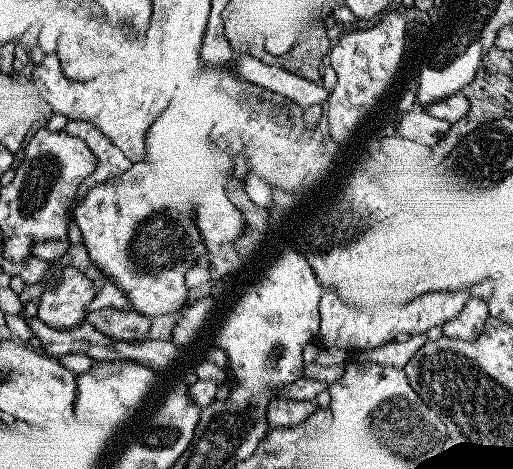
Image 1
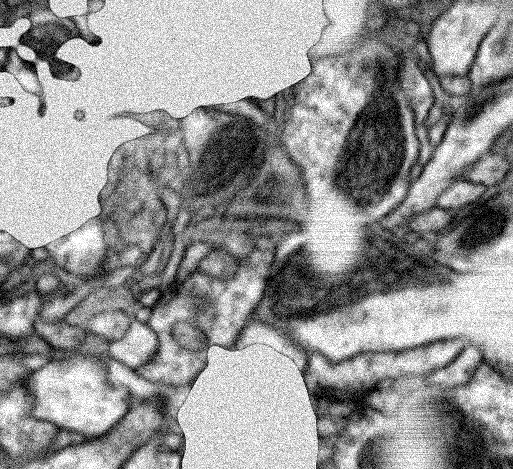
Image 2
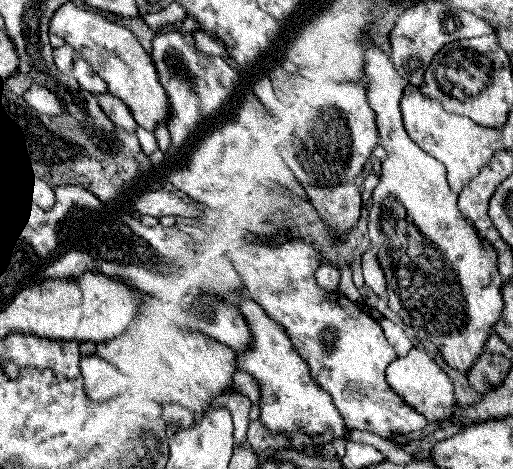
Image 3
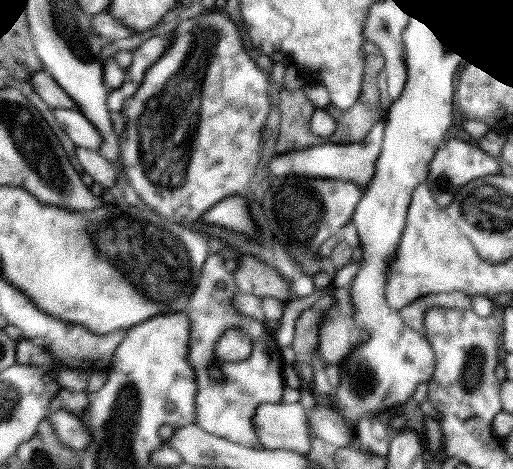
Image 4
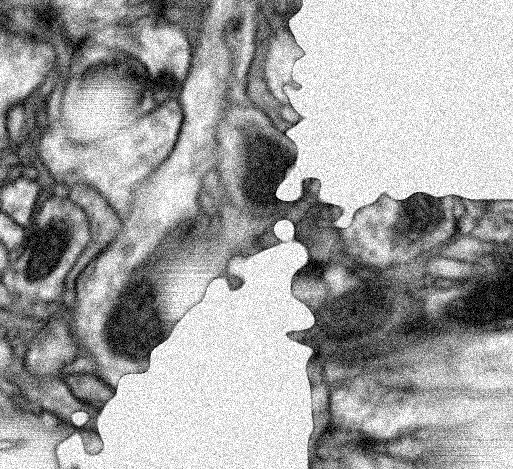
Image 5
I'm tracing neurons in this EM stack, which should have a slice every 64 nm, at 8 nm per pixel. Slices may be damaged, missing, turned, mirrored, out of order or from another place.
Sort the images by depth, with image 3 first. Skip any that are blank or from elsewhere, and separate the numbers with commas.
3, 5, 1, 4, 2

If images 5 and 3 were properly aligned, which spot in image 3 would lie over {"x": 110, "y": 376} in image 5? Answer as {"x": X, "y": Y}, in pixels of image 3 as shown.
{"x": 467, "y": 355}

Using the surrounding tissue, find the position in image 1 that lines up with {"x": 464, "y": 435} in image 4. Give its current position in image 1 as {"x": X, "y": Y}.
{"x": 17, "y": 256}

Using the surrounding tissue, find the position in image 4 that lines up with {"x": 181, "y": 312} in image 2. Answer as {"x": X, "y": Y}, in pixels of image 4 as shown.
{"x": 248, "y": 366}

